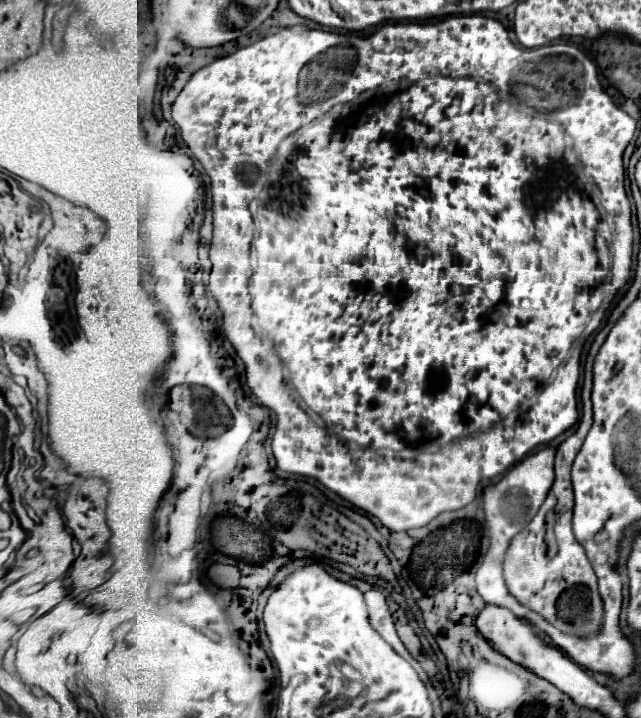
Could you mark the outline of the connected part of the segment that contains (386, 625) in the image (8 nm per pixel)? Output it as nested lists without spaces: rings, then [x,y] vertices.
[[[370,590],[370,592],[364,592],[364,602],[368,602],[368,620],[372,624],[372,628],[376,628],[376,632],[402,656],[410,658],[406,654],[406,648],[402,646],[400,638],[396,636],[396,628],[394,628],[394,622],[390,618],[390,612],[386,608],[386,598],[382,592],[378,590]]]

